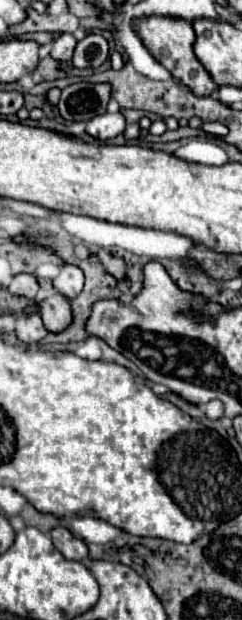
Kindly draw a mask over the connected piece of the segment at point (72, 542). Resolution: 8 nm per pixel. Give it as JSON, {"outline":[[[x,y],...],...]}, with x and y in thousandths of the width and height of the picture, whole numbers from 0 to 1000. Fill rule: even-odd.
{"outline":[[[223,850],[207,853],[207,866],[223,882],[273,898],[273,902],[306,902],[306,905],[339,905],[364,895],[364,882],[339,869],[306,866],[273,850]]]}

